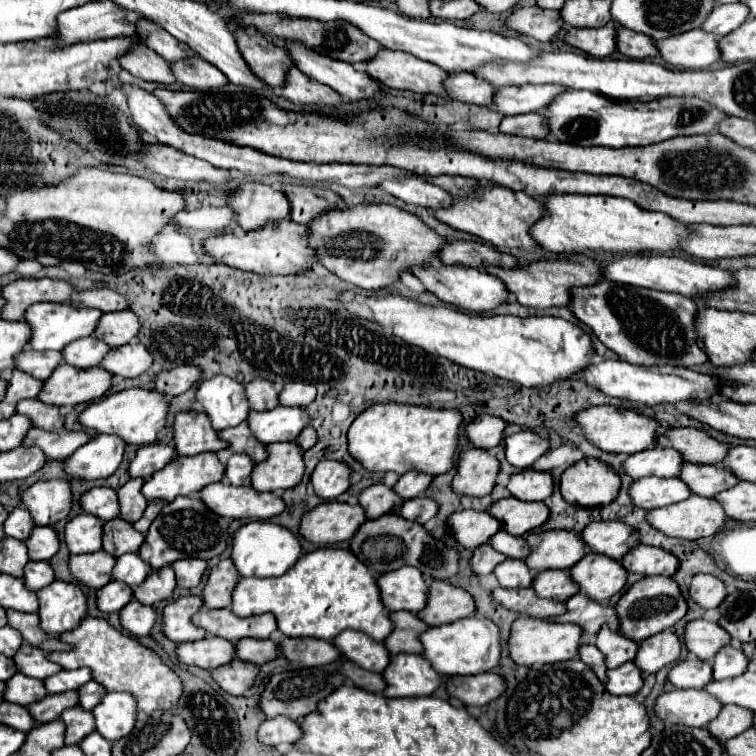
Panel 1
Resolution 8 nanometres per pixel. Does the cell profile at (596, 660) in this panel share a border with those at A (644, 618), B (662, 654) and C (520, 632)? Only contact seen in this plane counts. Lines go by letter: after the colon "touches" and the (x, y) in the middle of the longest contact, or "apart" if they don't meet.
A: apart
B: apart
C: touches (578, 650)

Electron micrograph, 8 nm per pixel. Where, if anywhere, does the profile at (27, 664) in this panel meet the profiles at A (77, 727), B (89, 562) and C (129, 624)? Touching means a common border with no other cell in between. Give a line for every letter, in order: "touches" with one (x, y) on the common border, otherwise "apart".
A: apart
B: apart
C: apart

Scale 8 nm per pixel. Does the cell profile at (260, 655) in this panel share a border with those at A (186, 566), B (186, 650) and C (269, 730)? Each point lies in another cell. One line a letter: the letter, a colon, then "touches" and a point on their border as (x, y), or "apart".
A: apart
B: touches (234, 650)
C: apart

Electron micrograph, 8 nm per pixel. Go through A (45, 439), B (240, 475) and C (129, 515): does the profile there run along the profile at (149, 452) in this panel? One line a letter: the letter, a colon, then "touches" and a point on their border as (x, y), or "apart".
A: apart
B: apart
C: touches (137, 477)

